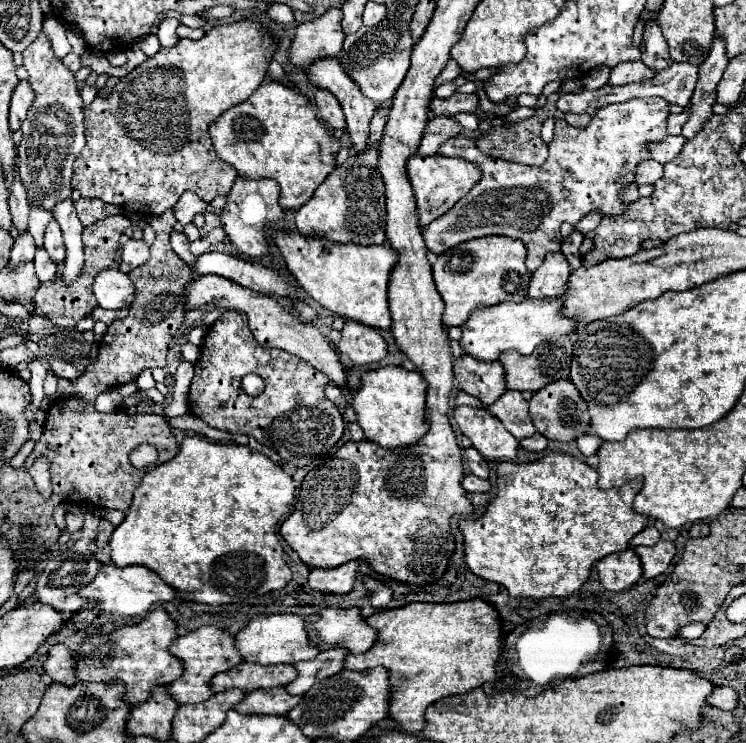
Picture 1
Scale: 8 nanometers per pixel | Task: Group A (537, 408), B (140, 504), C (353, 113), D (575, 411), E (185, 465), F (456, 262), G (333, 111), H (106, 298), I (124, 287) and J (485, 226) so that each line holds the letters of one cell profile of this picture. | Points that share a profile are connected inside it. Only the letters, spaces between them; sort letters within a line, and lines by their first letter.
A D
B E
C
F
G
H I
J

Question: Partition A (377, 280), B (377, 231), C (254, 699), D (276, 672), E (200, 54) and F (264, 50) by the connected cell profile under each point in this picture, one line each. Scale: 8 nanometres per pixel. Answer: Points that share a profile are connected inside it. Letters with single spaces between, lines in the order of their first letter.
A
B
C
D
E F

